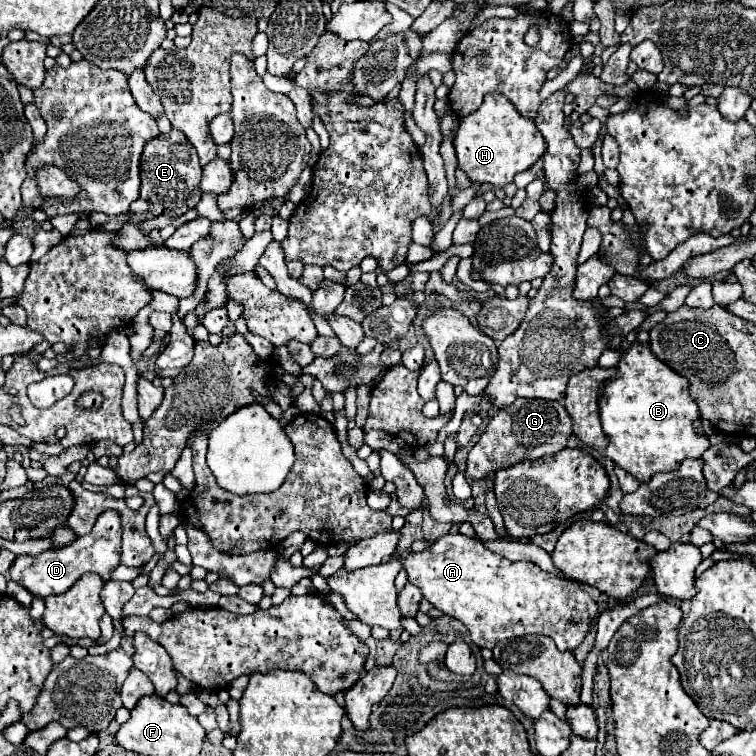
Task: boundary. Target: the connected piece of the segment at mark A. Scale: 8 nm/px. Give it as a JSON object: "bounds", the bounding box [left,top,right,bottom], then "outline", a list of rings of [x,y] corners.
{"bounds":[400,533,598,651],"outline":[[[448,533],[440,537],[436,543],[432,543],[428,549],[420,553],[408,553],[400,557],[402,569],[408,571],[408,581],[422,589],[422,595],[442,613],[460,619],[468,631],[470,639],[478,647],[494,649],[498,641],[522,637],[528,633],[548,635],[554,639],[556,647],[560,651],[572,651],[576,649],[584,635],[588,633],[592,621],[598,615],[596,601],[584,591],[584,587],[576,581],[562,579],[556,575],[550,575],[528,561],[508,561],[484,547],[480,539],[466,537],[462,533]]]}

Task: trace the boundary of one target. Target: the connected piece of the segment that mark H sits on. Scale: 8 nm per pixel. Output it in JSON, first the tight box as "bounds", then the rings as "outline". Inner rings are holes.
{"bounds":[454,93,546,187],"outline":[[[488,93],[476,113],[460,119],[460,127],[454,135],[454,149],[460,169],[472,183],[506,187],[516,173],[532,167],[544,155],[546,141],[534,121],[524,119],[504,95]]]}

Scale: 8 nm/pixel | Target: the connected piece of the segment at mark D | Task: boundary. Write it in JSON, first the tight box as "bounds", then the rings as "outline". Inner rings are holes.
{"bounds":[10,511,122,599],"outline":[[[104,511],[102,515],[98,515],[92,531],[84,537],[76,537],[70,545],[60,549],[46,549],[34,557],[18,555],[10,567],[12,581],[26,587],[34,597],[46,599],[48,595],[58,595],[68,591],[88,571],[108,579],[110,571],[120,565],[120,535],[122,535],[120,517],[110,515],[110,511]]]}

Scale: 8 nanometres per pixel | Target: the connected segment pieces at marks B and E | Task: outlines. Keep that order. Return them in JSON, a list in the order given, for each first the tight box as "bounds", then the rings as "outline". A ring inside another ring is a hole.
[{"bounds":[598,341,710,483],"outline":[[[634,341],[630,345],[620,347],[618,351],[622,353],[622,357],[620,363],[616,365],[616,375],[610,381],[606,381],[602,389],[604,399],[600,399],[598,403],[602,429],[610,441],[608,447],[604,449],[604,455],[622,469],[630,471],[640,483],[650,481],[654,473],[678,469],[680,461],[684,459],[702,457],[702,453],[710,447],[710,443],[702,431],[698,407],[688,393],[688,379],[666,367],[666,363],[662,363],[656,355],[652,355],[648,343]]]},{"bounds":[140,127,202,217],"outline":[[[174,127],[170,133],[160,133],[158,137],[150,139],[144,145],[142,157],[140,157],[140,179],[142,179],[142,191],[140,197],[148,201],[150,213],[156,215],[168,215],[168,217],[180,217],[194,209],[202,197],[198,185],[202,177],[202,167],[198,163],[196,149],[192,143],[188,143],[188,137],[182,131],[176,131]]]}]

